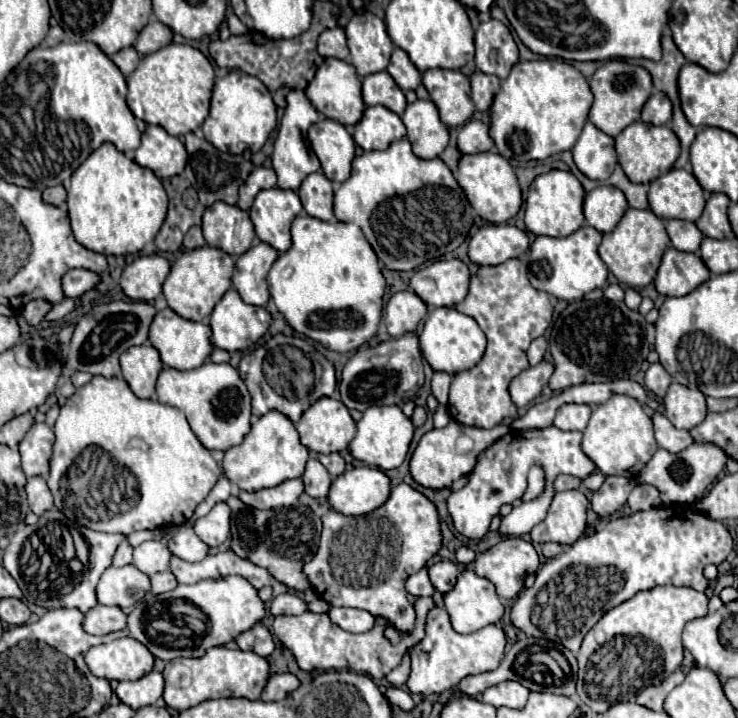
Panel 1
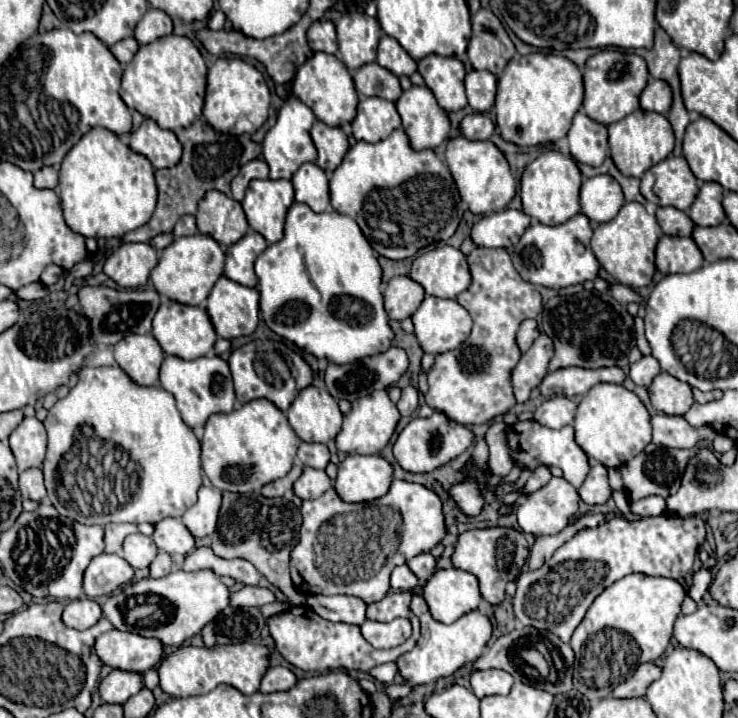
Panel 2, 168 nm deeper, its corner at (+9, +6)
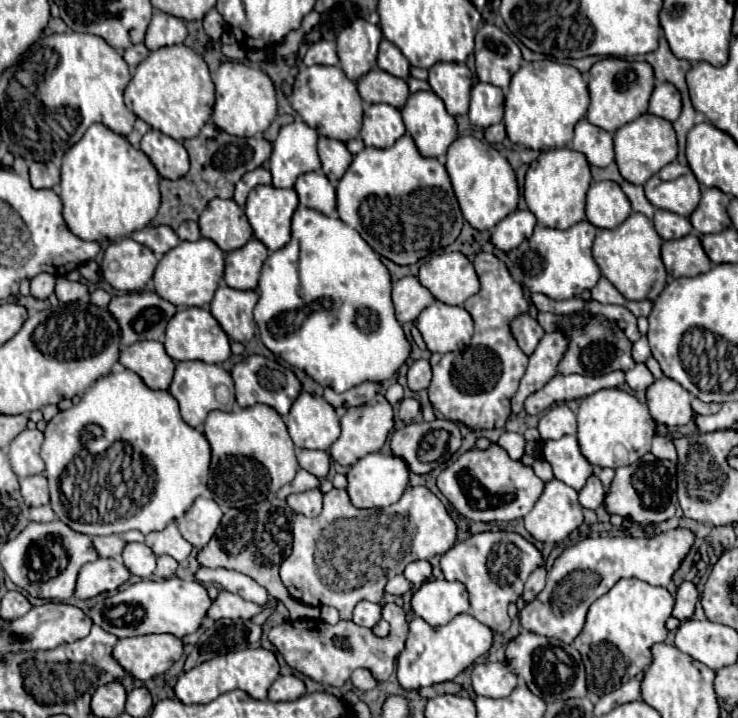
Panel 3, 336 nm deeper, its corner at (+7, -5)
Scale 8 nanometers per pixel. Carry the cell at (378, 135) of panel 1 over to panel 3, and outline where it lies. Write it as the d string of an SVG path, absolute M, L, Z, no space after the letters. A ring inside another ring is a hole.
M386 103L364 105L364 125L360 131L364 145L386 149L392 147L404 133L406 129L402 115L396 107L390 107Z

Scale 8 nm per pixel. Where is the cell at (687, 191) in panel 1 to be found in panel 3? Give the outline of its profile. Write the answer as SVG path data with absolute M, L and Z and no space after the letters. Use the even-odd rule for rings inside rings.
M678 161L666 165L662 171L658 171L658 175L654 175L646 185L646 199L656 207L656 209L664 209L664 211L672 211L678 215L688 217L700 203L700 185L694 177L694 173L690 171L688 165L680 165Z

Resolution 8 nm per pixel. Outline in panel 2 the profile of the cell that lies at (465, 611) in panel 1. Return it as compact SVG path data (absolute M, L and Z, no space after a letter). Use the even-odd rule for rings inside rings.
M458 568L436 570L426 582L422 596L432 618L442 624L456 622L462 614L476 610L482 602L476 576Z

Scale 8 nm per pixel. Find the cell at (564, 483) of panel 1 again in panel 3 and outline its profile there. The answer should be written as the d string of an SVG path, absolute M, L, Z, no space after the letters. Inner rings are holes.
M492 443L486 451L472 449L460 455L460 459L438 475L436 485L456 511L468 519L484 523L522 519L544 491L544 481L534 475L532 467L512 461L496 443Z

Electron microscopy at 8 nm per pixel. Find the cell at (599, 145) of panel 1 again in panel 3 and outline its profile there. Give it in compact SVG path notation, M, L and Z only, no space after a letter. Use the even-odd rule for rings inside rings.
M586 119L578 121L570 147L582 153L588 163L596 167L608 167L614 161L612 135L608 131L602 131L600 127L594 127Z

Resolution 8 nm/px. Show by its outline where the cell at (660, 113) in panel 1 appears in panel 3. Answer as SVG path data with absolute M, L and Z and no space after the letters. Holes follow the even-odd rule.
M658 83L650 97L648 113L662 117L666 121L676 121L680 111L682 111L682 103L680 103L680 95L676 93L676 87L672 83Z

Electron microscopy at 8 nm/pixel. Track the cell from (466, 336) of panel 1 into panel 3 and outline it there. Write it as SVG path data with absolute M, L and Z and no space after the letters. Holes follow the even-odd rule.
M434 301L414 321L424 337L430 353L460 351L470 345L472 339L472 317L464 307L450 307Z

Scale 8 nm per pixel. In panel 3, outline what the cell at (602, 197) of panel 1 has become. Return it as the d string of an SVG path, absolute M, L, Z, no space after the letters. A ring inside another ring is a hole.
M614 181L592 183L586 199L586 219L598 229L614 229L632 213L630 201Z

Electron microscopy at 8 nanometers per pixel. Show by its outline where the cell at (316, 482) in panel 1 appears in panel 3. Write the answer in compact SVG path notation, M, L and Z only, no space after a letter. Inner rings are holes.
M316 487L316 489L310 489L306 493L290 495L288 505L292 507L294 513L302 513L306 517L316 517L322 511L322 497L324 497L322 491Z

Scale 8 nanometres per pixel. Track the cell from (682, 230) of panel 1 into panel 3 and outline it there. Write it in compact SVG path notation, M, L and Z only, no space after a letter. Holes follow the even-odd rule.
M656 209L652 221L656 225L658 235L664 241L668 241L668 239L682 239L682 237L692 233L692 225L690 225L690 221L686 217L670 213L670 211L664 211L664 209Z

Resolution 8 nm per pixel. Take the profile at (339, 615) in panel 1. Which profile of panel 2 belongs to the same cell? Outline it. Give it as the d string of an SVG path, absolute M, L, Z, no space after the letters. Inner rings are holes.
M308 596L308 606L322 618L332 622L362 624L366 620L366 604L358 596Z

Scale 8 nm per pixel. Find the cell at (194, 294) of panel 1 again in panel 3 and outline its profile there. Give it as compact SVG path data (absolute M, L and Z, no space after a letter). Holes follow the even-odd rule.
M198 239L194 243L182 241L178 247L170 249L158 263L154 271L156 293L176 307L208 307L222 277L224 277L224 253L210 239Z

